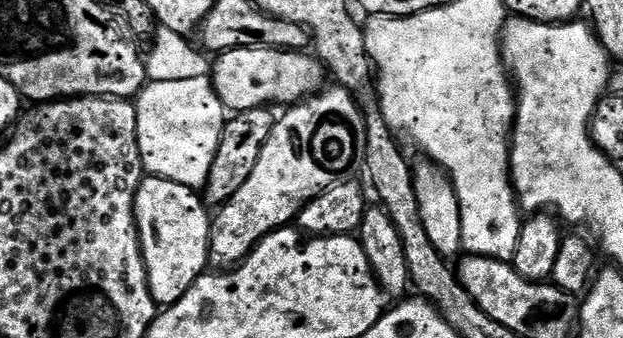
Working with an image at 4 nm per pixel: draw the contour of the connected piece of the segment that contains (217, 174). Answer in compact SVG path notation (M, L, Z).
M258 106L256 110L241 110L232 113L223 123L221 144L217 148L217 156L213 156L213 168L209 168L209 180L203 185L201 197L208 207L224 206L233 196L237 196L241 184L249 180L253 167L257 165L257 156L261 156L261 148L265 148L265 140L269 140L269 132L273 132L277 121L274 109Z

